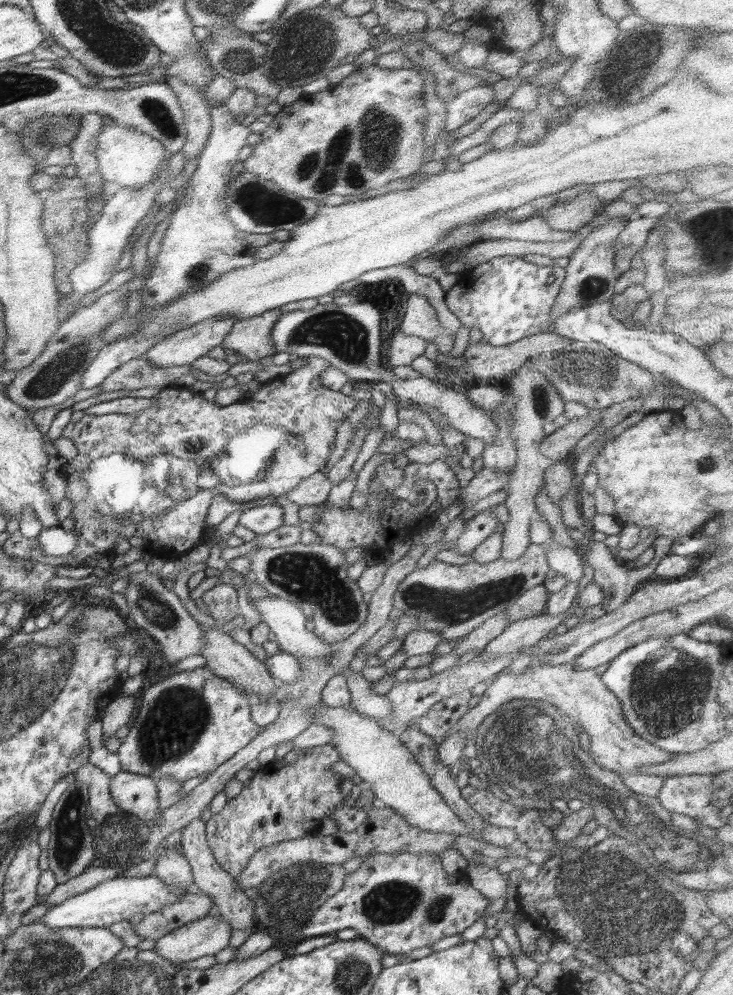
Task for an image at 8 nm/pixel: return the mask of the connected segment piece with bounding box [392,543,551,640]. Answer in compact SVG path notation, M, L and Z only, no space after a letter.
M528 544L526 552L516 560L500 557L486 564L471 561L455 565L434 560L424 568L416 568L397 586L393 607L418 619L418 629L444 635L444 640L462 638L502 609L512 606L524 592L542 585L550 572L544 544Z

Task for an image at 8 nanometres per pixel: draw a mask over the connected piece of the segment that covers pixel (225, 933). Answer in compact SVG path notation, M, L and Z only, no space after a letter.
M211 913L169 932L153 948L168 961L185 963L203 956L215 956L228 948L233 928L221 915Z

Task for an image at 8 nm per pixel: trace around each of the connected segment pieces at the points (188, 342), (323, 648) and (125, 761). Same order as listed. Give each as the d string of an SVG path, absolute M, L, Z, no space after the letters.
M206 318L154 344L141 358L154 366L186 366L210 349L221 346L232 331L234 318Z
M268 596L251 602L261 615L261 620L270 627L277 638L276 644L292 656L326 658L330 656L330 644L324 643L304 625L306 616L290 600Z
M206 666L192 672L170 674L162 682L145 687L140 698L142 700L134 724L130 726L130 733L123 739L116 753L124 772L152 776L156 780L162 776L170 776L172 780L180 782L196 776L208 776L258 737L262 730L251 718L248 698Z

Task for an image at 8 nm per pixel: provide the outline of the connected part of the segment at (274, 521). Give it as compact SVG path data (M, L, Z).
M268 501L266 505L254 506L242 511L239 523L255 532L256 535L264 535L284 524L284 513L280 505Z

